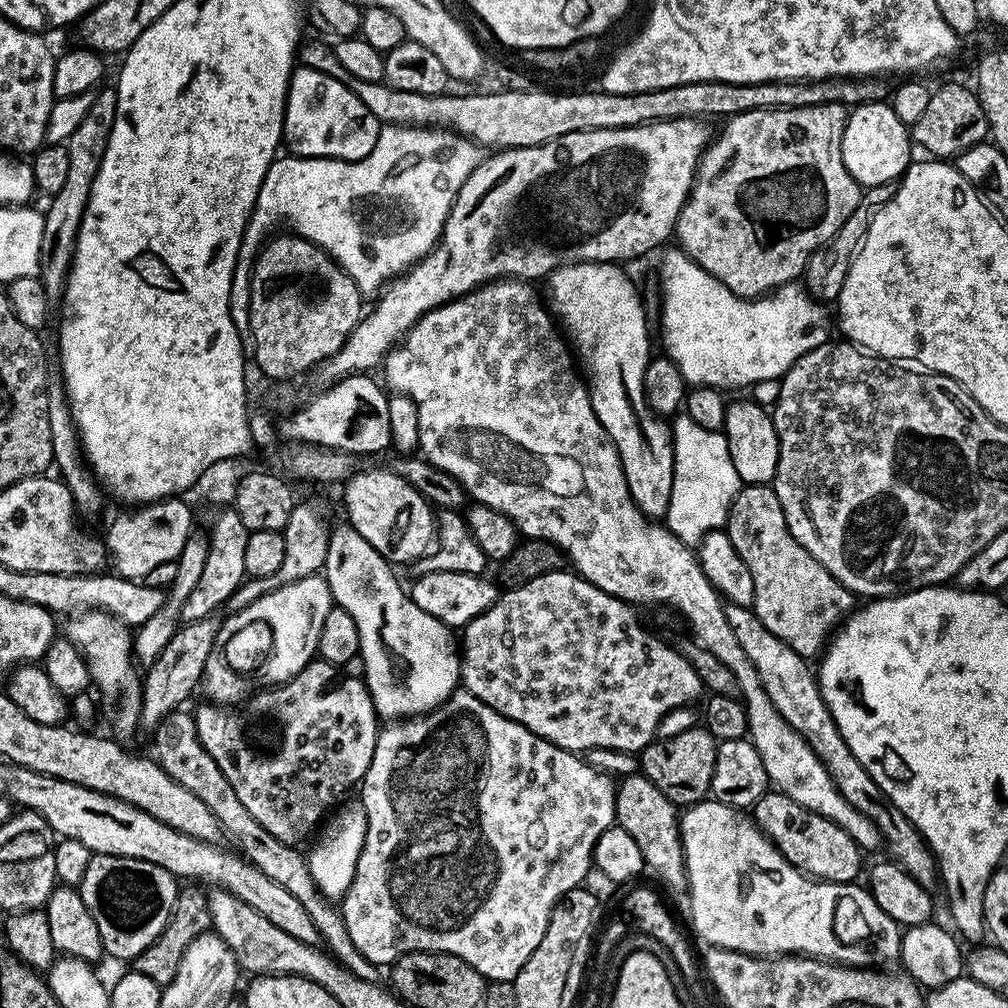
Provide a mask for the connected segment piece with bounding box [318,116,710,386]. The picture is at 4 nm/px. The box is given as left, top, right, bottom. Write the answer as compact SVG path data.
M687 116L677 120L656 120L653 124L639 124L633 128L615 128L614 130L586 130L585 132L571 132L565 136L559 136L556 140L551 140L538 146L529 148L505 148L491 153L492 157L481 159L479 166L462 182L462 190L458 190L458 198L454 202L452 212L446 218L444 229L440 235L440 240L436 247L423 256L418 264L413 264L407 272L396 277L379 293L375 301L376 309L372 313L365 315L355 330L348 336L339 350L334 353L329 360L323 360L318 366L320 372L321 385L327 386L335 384L336 381L354 376L357 374L368 374L373 370L379 369L384 363L393 346L404 339L404 335L412 329L426 312L456 299L457 296L464 296L467 292L473 292L475 288L480 288L493 280L503 280L505 278L515 278L536 282L539 276L544 278L551 277L557 268L563 264L582 264L585 262L625 262L632 260L635 256L644 256L647 252L652 252L667 236L673 235L676 220L680 217L682 206L688 200L688 194L692 190L692 183L696 180L696 167L700 165L700 157L704 155L709 143L708 136L709 121L704 118Z

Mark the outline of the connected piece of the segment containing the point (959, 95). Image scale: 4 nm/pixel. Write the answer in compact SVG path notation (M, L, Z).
M944 84L941 88L938 86L932 88L932 97L926 105L926 110L922 113L922 118L910 126L910 135L913 145L917 149L925 148L927 155L932 158L954 158L962 150L966 150L975 144L983 144L989 139L988 123L986 114L982 110L980 100L976 97L975 91L964 84Z

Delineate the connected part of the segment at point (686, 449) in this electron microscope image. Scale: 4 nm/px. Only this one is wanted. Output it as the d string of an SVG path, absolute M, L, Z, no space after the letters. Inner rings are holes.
M687 414L671 421L674 474L670 490L670 506L666 517L668 529L689 546L699 545L708 532L723 529L728 511L739 494L742 481L730 458L728 437L723 431L702 430Z

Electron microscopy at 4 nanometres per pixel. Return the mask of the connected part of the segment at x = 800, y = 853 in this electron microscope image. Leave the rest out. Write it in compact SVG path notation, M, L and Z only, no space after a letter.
M775 790L765 792L764 797L754 805L754 819L756 827L801 872L817 880L828 880L831 884L850 884L857 879L856 875L860 872L862 850L856 845L854 838L850 838L850 834L846 834L846 830L842 830L832 820L818 815L817 812L807 812L801 804L794 802L784 793Z

